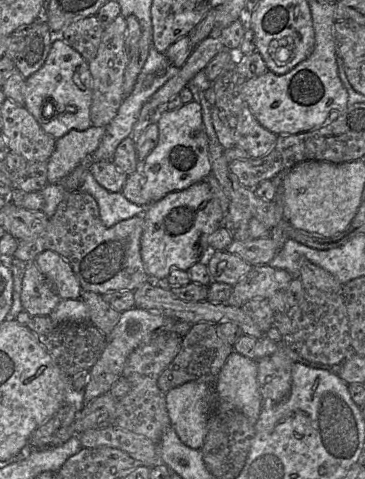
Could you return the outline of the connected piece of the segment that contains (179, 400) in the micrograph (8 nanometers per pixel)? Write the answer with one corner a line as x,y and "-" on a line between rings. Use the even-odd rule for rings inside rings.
236,351
228,357
213,386
204,382
190,381
166,393
167,410
181,441
192,449
201,449
206,435
206,425
214,410
236,409
255,424
263,408
263,398
257,381
257,360
249,359

